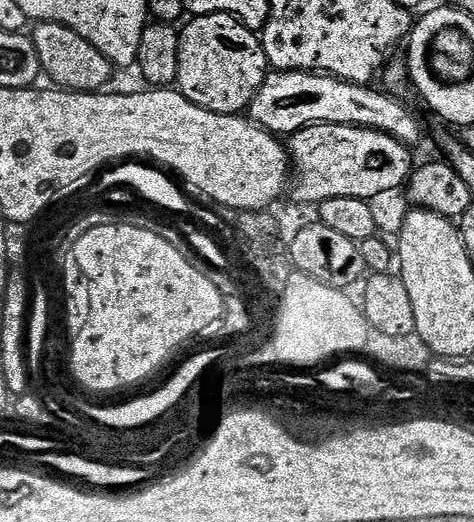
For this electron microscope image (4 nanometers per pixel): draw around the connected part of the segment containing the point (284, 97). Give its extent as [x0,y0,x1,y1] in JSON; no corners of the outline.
[250,69,424,147]

